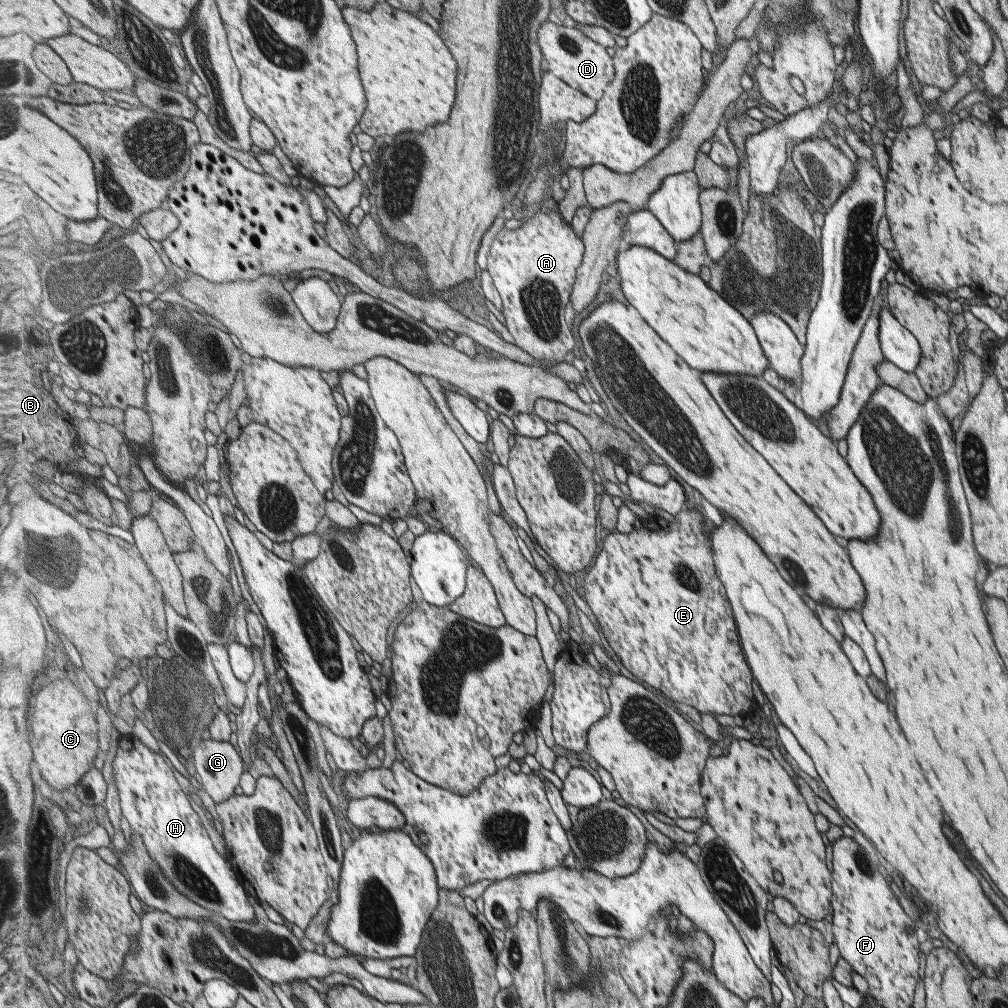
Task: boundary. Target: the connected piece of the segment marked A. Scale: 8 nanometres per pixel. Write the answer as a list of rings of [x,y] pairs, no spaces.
[[[557,209],[551,213],[536,211],[514,230],[502,227],[490,245],[487,270],[502,298],[502,314],[515,338],[514,344],[535,359],[561,363],[565,362],[563,358],[569,352],[574,353],[577,346],[565,310],[571,302],[571,292],[577,283],[577,272],[582,266],[586,246]]]

